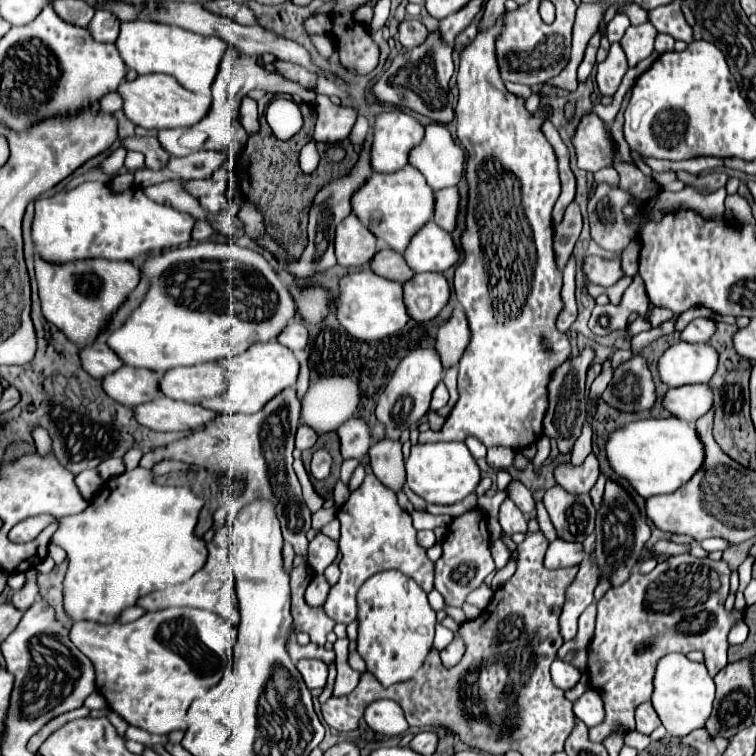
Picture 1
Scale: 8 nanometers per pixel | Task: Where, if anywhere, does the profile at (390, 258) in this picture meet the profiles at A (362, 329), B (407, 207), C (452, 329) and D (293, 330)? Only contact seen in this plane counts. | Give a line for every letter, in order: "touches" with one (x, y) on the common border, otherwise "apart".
A: touches (382, 276)
B: touches (392, 249)
C: apart
D: apart

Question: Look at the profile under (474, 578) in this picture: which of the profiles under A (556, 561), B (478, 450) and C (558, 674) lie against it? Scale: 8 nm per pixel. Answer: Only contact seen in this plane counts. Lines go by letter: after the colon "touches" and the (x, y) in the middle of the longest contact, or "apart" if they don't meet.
A: apart
B: apart
C: apart

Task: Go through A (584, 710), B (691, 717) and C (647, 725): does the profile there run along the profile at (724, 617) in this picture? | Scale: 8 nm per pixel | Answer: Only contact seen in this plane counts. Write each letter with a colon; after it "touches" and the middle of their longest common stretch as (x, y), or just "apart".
A: touches (602, 705)
B: touches (655, 667)
C: touches (634, 712)

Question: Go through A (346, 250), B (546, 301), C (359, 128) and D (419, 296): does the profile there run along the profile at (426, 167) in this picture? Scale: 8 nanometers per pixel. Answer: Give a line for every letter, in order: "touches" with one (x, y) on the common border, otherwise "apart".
A: apart
B: touches (465, 159)
C: apart
D: apart

